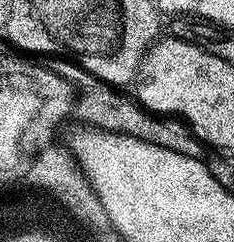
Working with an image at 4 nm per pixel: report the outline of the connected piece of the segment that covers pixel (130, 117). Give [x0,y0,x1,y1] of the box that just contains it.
[76,77,204,158]

